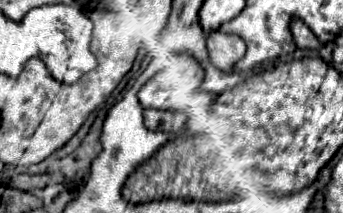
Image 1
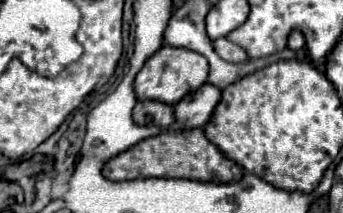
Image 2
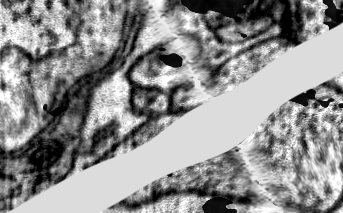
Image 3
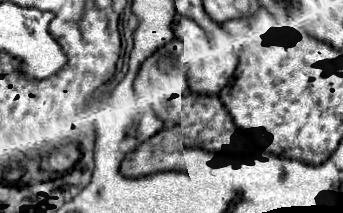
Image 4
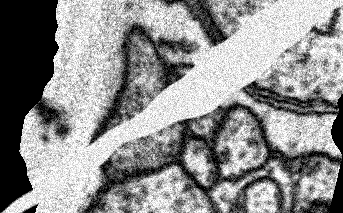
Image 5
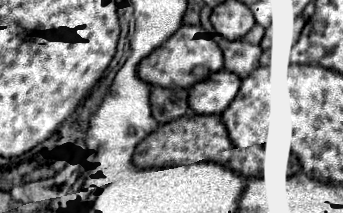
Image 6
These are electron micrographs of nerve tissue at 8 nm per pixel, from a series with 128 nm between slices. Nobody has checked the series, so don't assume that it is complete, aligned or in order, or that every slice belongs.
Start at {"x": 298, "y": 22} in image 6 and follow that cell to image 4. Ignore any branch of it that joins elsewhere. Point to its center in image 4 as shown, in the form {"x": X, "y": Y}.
{"x": 294, "y": 96}

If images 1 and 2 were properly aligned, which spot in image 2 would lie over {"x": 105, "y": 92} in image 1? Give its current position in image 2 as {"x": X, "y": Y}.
{"x": 92, "y": 85}

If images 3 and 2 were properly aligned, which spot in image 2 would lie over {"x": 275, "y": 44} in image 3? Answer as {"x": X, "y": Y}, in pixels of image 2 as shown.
{"x": 285, "y": 65}

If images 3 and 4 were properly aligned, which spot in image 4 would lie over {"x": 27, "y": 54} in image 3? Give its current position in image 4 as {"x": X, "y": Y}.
{"x": 33, "y": 78}

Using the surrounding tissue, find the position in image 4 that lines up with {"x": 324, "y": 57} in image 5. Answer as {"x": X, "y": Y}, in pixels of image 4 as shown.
{"x": 69, "y": 10}

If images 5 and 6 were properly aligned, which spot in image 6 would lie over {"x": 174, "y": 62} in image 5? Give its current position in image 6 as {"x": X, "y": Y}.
{"x": 146, "y": 119}

